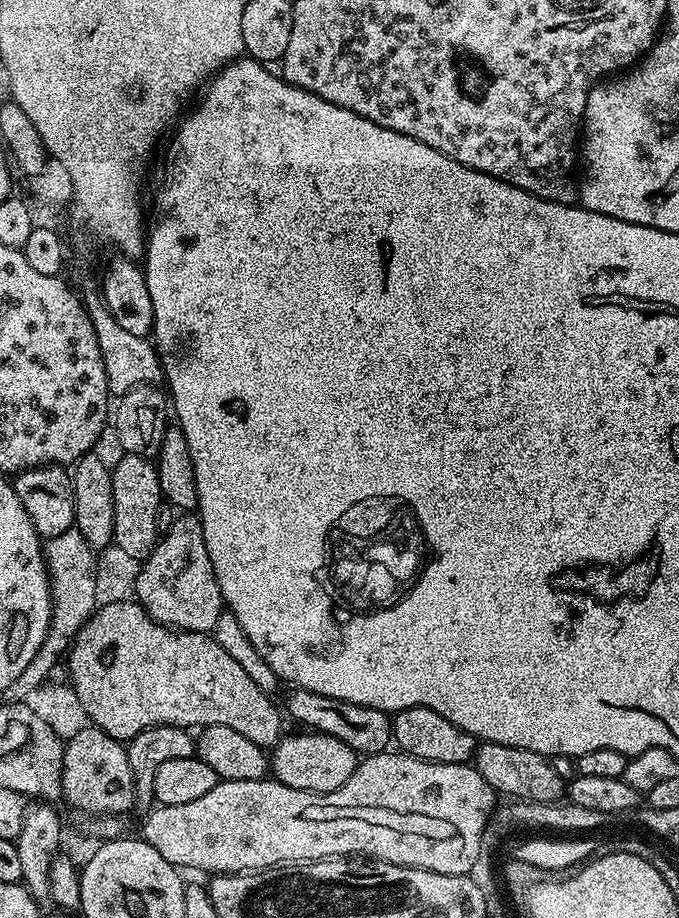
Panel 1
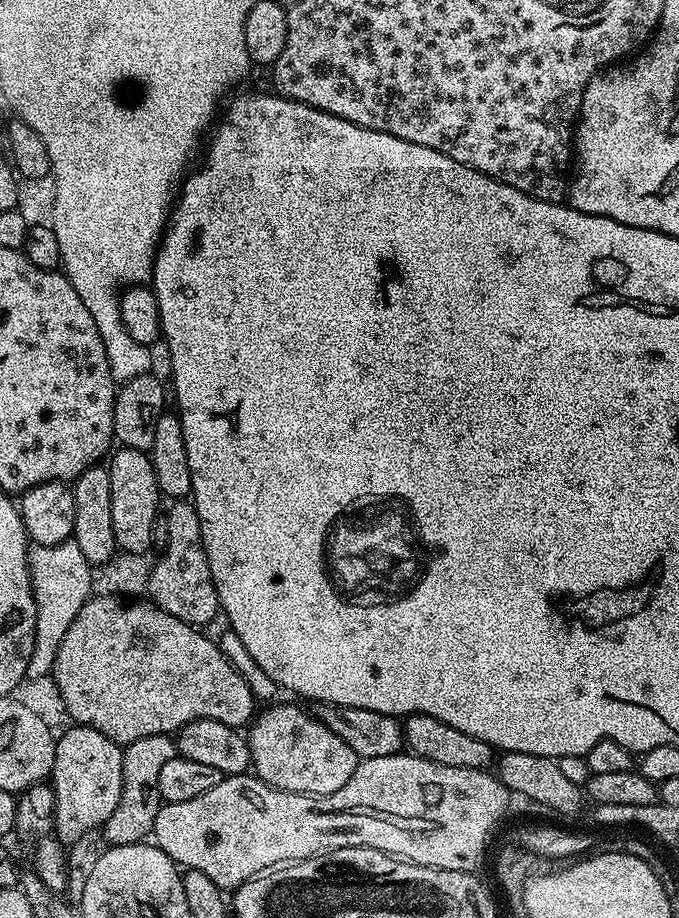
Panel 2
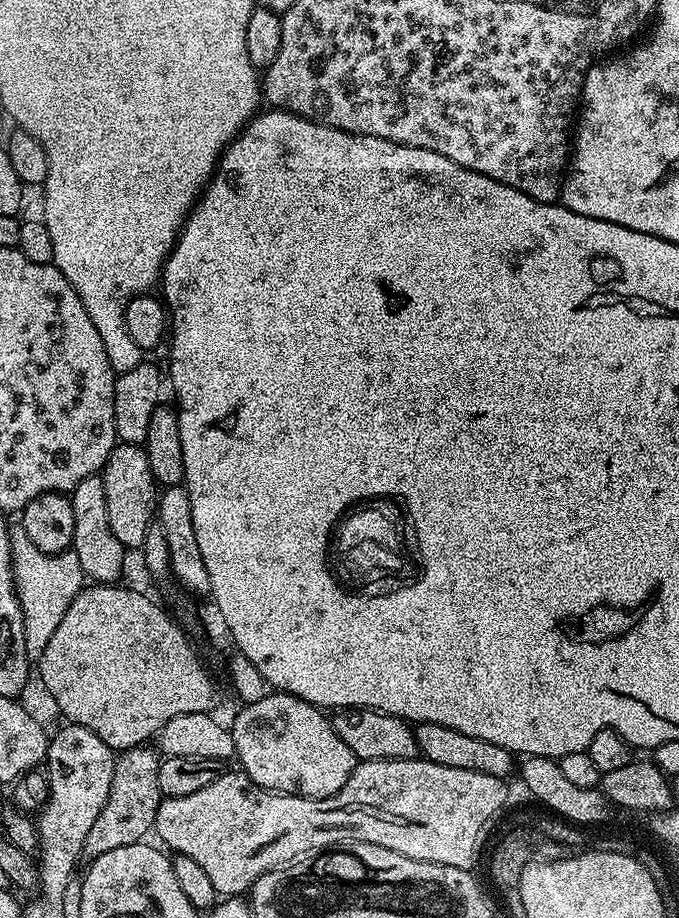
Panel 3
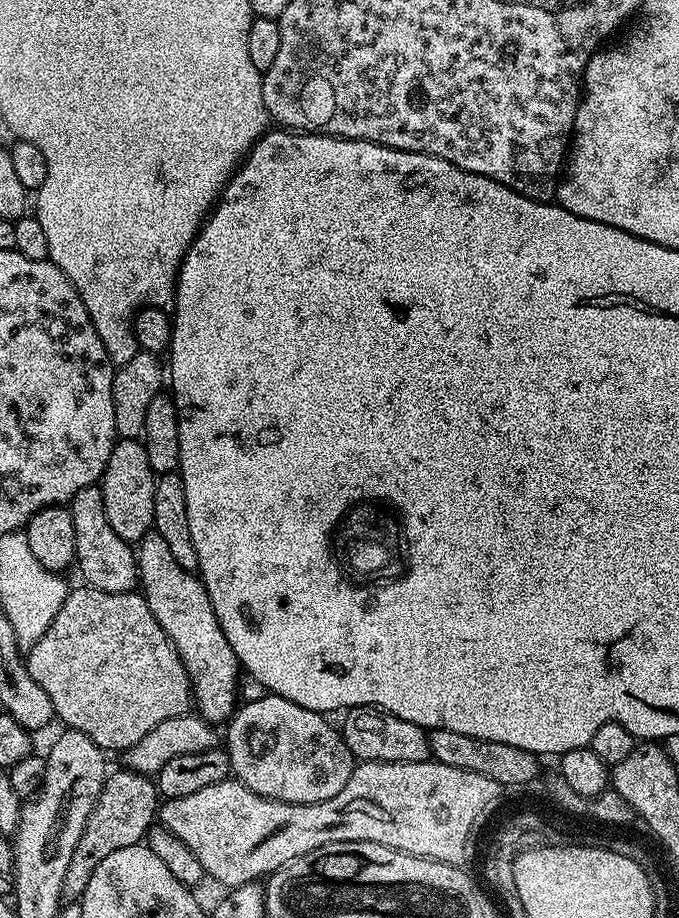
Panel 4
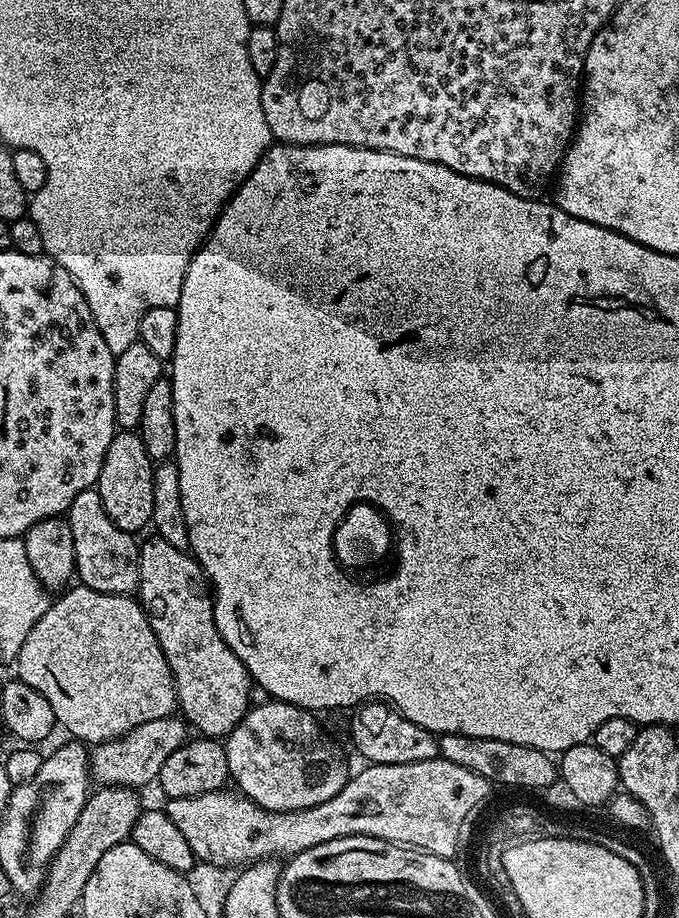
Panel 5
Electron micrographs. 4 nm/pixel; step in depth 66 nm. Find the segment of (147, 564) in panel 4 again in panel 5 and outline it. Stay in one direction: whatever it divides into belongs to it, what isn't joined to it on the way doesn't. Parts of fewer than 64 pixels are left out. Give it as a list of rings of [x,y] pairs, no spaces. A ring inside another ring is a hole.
[[[161,536],[140,544],[138,599],[166,654],[176,683],[176,703],[183,719],[201,737],[224,738],[250,709],[248,695],[254,685],[246,666],[218,634],[212,606],[214,593],[204,567],[196,557],[170,546]]]

